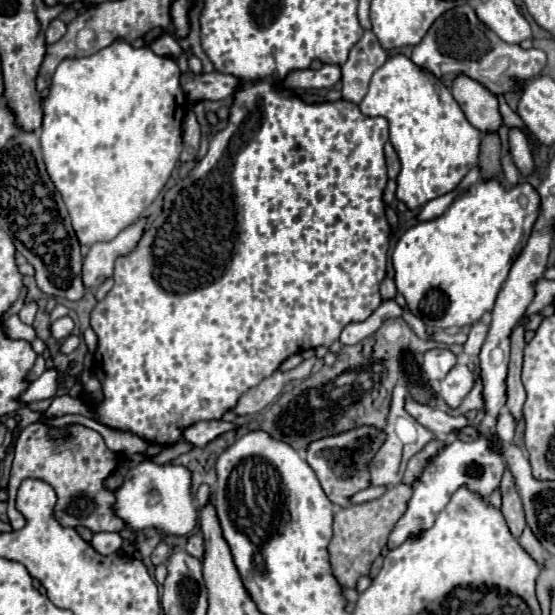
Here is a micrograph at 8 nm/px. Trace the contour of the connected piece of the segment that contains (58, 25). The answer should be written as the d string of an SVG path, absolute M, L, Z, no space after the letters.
M54 19L46 31L46 43L56 43L66 33L66 23L60 19Z

